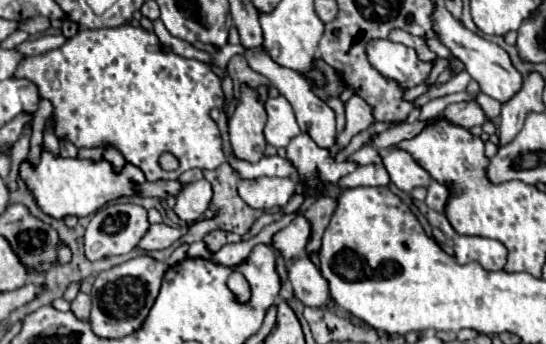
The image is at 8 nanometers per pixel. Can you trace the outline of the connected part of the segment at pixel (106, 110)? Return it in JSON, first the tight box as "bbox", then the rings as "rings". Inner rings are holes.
{"bbox":[16,24,228,182],"rings":[[[124,24],[120,28],[80,30],[76,36],[68,38],[64,46],[42,56],[24,58],[16,76],[32,80],[40,90],[40,98],[48,98],[54,104],[52,118],[56,120],[58,138],[66,138],[78,148],[114,146],[124,154],[126,162],[138,166],[150,182],[176,180],[190,168],[214,170],[228,160],[222,152],[220,130],[210,118],[210,110],[222,108],[224,104],[220,78],[212,72],[210,64],[174,54],[160,44],[154,32],[144,28]],[[162,152],[172,152],[178,158],[178,170],[164,172],[158,166],[158,156]]]}

